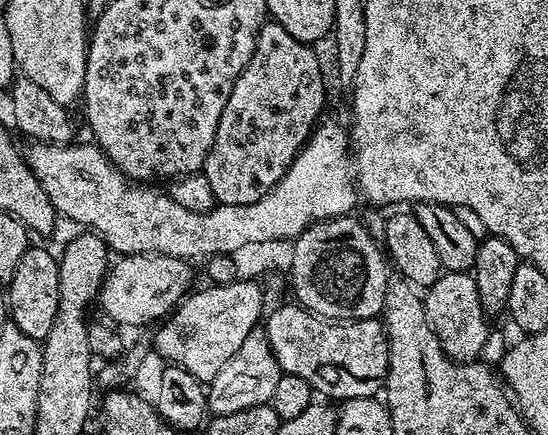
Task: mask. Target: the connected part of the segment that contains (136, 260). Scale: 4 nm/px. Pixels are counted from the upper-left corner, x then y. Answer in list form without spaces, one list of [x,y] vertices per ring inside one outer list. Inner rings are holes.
[[[132,252],[118,259],[120,261],[116,265],[114,262],[104,277],[97,298],[97,305],[112,317],[110,320],[116,326],[147,325],[155,320],[158,322],[166,318],[192,288],[191,269],[187,266],[190,264],[184,258]]]

